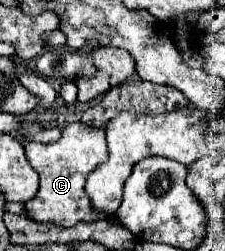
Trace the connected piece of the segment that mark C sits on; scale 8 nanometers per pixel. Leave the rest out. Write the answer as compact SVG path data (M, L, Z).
M75 122L63 128L63 134L55 144L27 142L25 154L41 180L37 196L23 204L25 216L29 220L45 222L45 224L59 224L59 226L69 228L79 222L97 222L97 220L109 218L93 210L93 204L85 192L85 180L89 172L97 168L97 164L103 164L109 158L103 130L89 128L89 126L83 126L81 122Z

